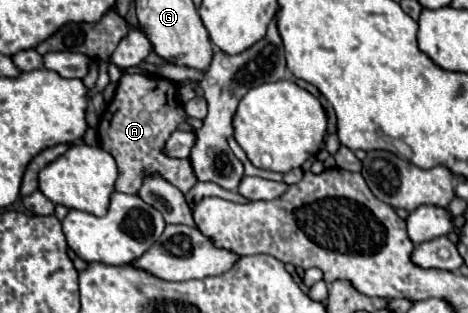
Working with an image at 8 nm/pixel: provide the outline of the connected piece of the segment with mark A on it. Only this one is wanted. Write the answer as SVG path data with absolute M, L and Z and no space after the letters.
M144 73L120 77L116 95L98 123L98 143L118 163L120 175L116 181L116 191L134 195L142 187L144 177L156 173L160 173L160 177L178 187L182 193L188 193L198 183L190 159L174 159L166 155L168 137L182 121L186 121L186 117L188 115L178 97L178 83Z

